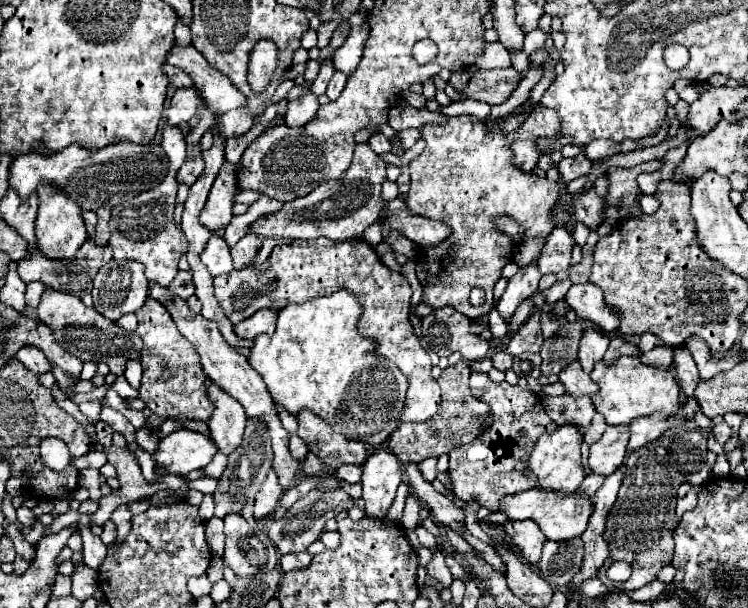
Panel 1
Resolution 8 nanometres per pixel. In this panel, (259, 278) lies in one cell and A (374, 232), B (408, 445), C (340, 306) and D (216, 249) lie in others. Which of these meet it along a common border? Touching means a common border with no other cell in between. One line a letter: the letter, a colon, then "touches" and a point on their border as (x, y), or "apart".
A: touches (368, 242)
B: touches (433, 414)
C: touches (364, 336)
D: touches (224, 273)

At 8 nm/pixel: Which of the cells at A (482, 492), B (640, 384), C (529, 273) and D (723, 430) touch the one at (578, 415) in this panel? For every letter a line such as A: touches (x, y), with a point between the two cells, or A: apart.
A: touches (548, 414)
B: touches (593, 404)
C: apart
D: apart

